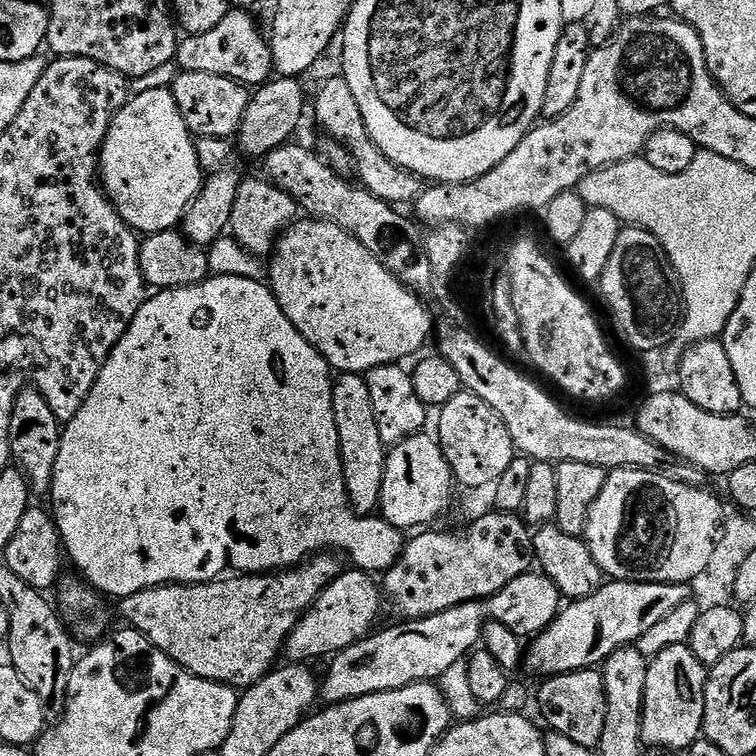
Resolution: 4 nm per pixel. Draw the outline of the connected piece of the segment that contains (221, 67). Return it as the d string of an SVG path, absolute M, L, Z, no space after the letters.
M230 10L214 30L197 36L185 35L176 45L175 62L179 71L218 74L249 86L267 84L274 72L272 46L269 37L260 33L252 15L248 10Z

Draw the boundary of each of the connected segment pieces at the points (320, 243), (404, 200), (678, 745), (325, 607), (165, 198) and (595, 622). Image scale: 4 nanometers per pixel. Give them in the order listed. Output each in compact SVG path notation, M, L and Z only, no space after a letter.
M300 218L295 221L276 241L274 255L270 260L270 287L278 306L282 306L282 310L286 314L286 318L290 318L290 322L294 322L294 326L298 330L298 334L302 334L302 338L306 338L306 342L310 342L310 346L314 346L324 356L324 360L328 363L329 369L341 372L369 372L374 366L386 366L387 364L400 364L404 362L407 356L415 357L420 347L428 340L428 335L433 335L434 324L432 328L432 316L428 313L428 308L419 300L417 293L411 288L407 288L390 270L386 270L386 266L382 266L382 262L378 262L378 258L374 258L374 254L370 254L370 250L366 250L366 246L362 246L362 242L358 242L358 238L354 238L346 230L342 230L337 224L332 224L329 220L317 220L315 218Z
M343 75L332 76L316 92L316 124L324 131L329 140L336 141L347 150L352 158L352 168L356 172L355 179L360 187L365 188L374 198L387 204L397 206L411 205L424 191L426 184L420 177L405 168L400 168L370 138L366 130L366 122L362 118L362 110L358 110L358 102L354 102L354 94L350 94L350 86L344 81Z
M687 643L670 646L648 661L646 694L642 710L642 738L649 749L669 748L683 753L704 730L704 691L709 669L694 658Z
M359 570L341 571L338 578L334 578L334 582L330 582L330 586L326 586L326 590L322 590L322 594L312 603L308 613L298 622L298 626L294 626L294 630L290 634L290 638L284 643L283 655L287 657L293 664L307 665L308 660L320 660L323 656L332 658L337 653L346 650L350 646L354 646L360 640L366 639L373 634L374 629L380 623L380 600L382 604L382 588L379 583L376 584L371 575L367 572Z
M171 87L149 90L132 96L122 110L112 119L110 130L100 151L99 179L104 193L112 201L116 212L137 234L173 231L183 221L184 211L194 202L204 185L206 173L200 168L196 153L196 140L182 122L182 110L174 102Z
M607 581L594 594L565 605L552 624L529 643L532 645L527 645L526 668L537 672L540 678L547 678L597 667L610 654L637 643L650 628L691 596L691 589L685 584Z

